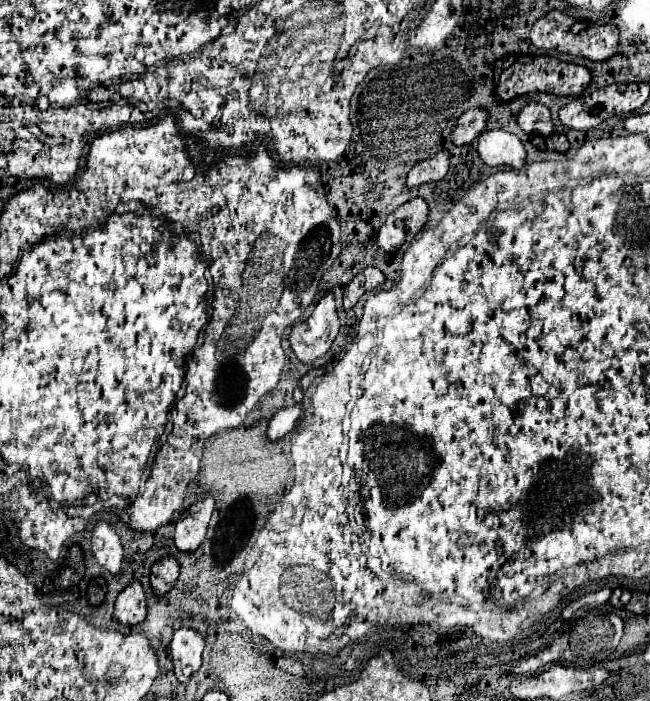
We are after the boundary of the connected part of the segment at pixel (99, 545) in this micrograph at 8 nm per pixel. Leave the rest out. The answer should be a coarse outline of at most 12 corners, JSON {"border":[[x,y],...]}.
{"border":[[106,521],[92,531],[92,555],[110,573],[122,567],[120,537]]}

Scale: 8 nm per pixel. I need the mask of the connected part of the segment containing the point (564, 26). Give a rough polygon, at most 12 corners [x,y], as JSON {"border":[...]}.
{"border":[[560,9],[534,23],[530,41],[592,61],[618,51],[618,27]]}

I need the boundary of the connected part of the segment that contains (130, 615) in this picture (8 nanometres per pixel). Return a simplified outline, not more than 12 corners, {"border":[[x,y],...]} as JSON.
{"border":[[130,583],[118,595],[114,617],[136,625],[146,617],[142,585]]}

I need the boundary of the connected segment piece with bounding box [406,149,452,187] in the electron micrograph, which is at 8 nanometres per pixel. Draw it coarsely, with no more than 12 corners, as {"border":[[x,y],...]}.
{"border":[[442,149],[416,163],[408,187],[440,181],[448,173],[452,153]]}

